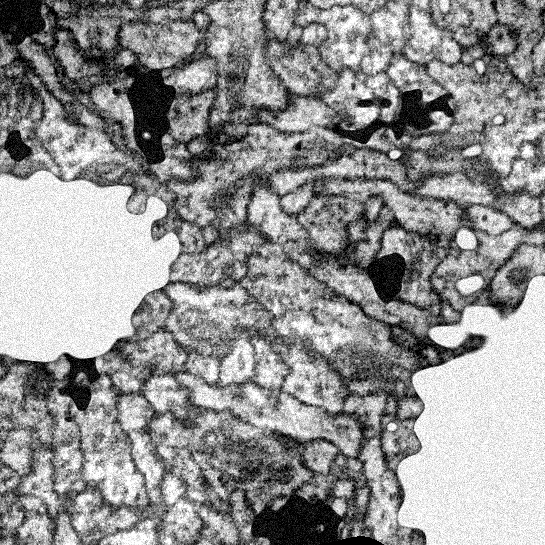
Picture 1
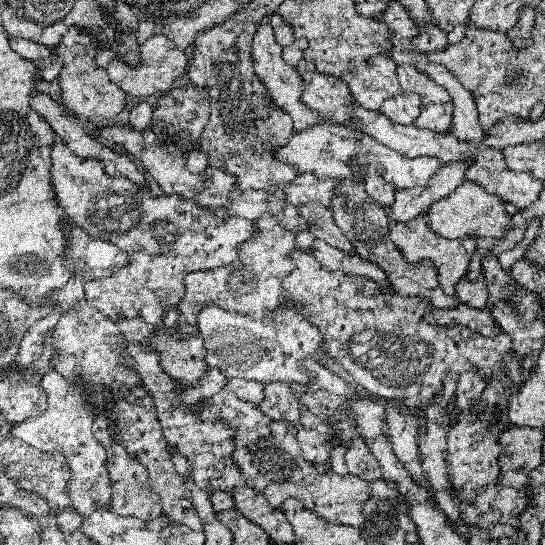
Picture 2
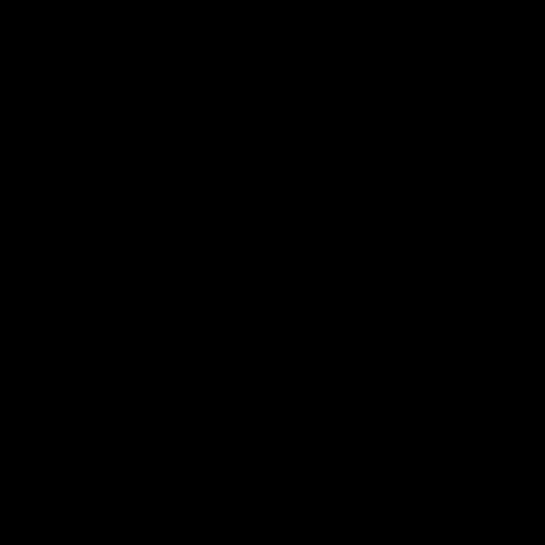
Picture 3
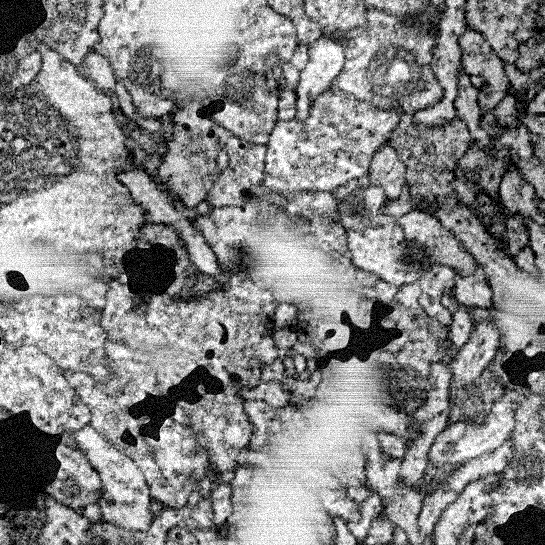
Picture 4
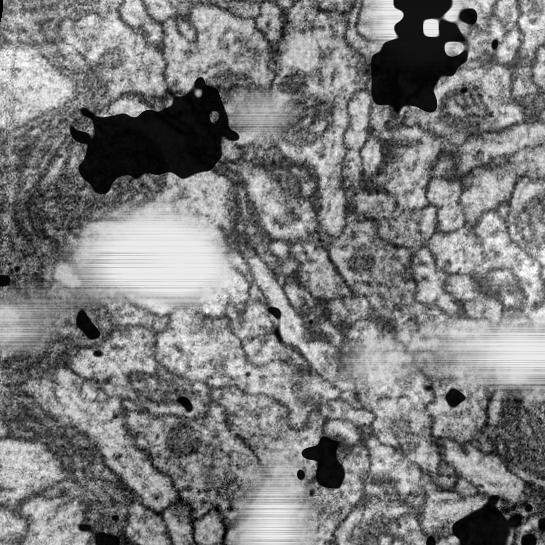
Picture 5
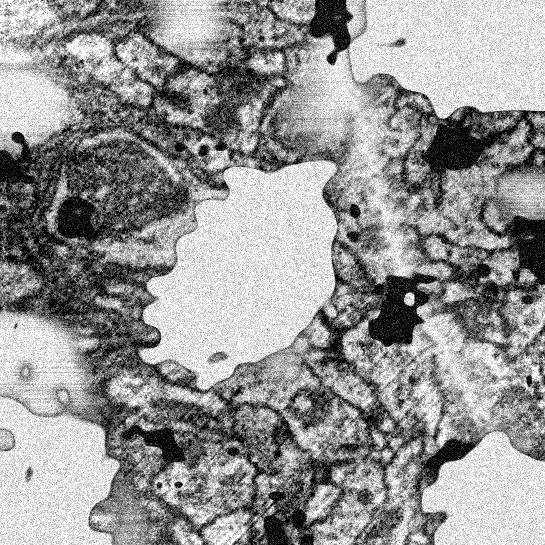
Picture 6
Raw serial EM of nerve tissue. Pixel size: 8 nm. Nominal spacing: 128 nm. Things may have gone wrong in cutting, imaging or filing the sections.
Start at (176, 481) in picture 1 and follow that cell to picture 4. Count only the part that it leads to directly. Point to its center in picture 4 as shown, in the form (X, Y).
(222, 496)

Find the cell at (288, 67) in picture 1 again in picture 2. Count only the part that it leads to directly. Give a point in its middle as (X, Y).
(330, 95)

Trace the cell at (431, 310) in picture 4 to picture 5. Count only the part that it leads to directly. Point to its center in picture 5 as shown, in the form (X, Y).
(431, 283)

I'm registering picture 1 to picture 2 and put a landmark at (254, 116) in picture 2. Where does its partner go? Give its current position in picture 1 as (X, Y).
(258, 107)

